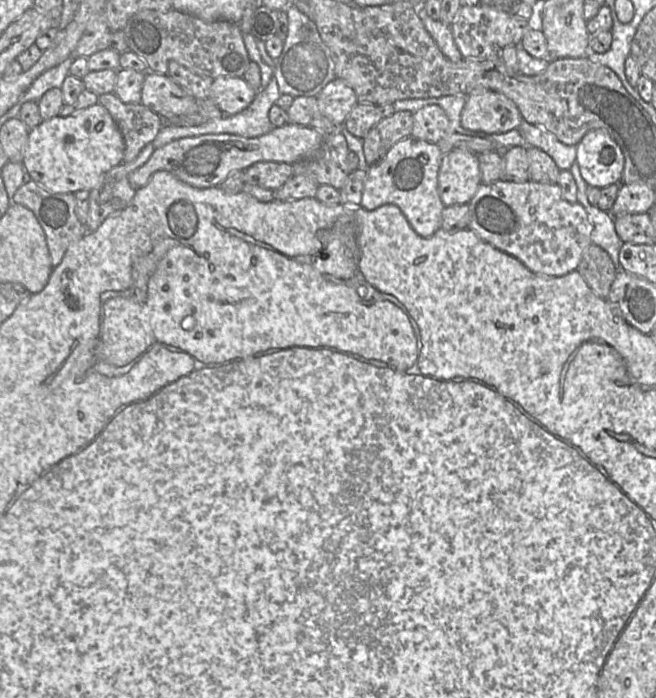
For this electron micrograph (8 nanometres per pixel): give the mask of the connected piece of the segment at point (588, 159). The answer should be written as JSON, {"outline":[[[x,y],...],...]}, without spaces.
{"outline":[[[606,130],[589,131],[576,148],[576,163],[588,185],[602,189],[614,183],[621,183],[624,154]]]}

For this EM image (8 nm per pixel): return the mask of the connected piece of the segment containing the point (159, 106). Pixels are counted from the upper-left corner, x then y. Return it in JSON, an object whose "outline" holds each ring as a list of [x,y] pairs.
{"outline":[[[148,71],[145,73],[141,103],[169,119],[177,115],[196,113],[196,99],[174,82],[167,74]]]}

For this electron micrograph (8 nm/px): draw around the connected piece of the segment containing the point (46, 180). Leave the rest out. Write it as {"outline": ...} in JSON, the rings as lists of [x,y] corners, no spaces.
{"outline":[[[97,103],[70,116],[55,116],[30,129],[22,161],[29,178],[54,193],[91,191],[103,175],[123,163],[125,143],[109,111]]]}

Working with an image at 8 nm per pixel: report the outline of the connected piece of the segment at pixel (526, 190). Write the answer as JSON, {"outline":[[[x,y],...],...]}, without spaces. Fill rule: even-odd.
{"outline":[[[504,179],[481,183],[468,206],[468,229],[473,230],[483,241],[498,250],[518,259],[538,275],[557,277],[577,270],[583,251],[592,244],[593,226],[585,208],[578,202],[570,203],[565,200],[557,183],[548,184],[532,180],[514,182]]]}

